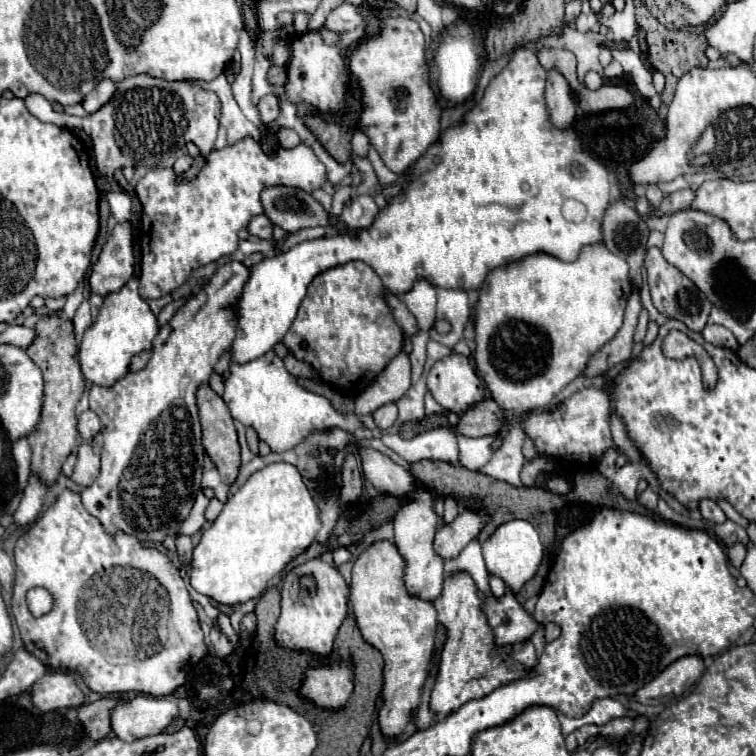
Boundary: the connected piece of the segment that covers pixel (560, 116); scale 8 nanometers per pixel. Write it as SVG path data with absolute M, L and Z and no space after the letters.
M549 71L547 87L545 87L545 105L549 111L549 121L557 129L569 129L575 119L575 99L571 95L569 83L559 71Z

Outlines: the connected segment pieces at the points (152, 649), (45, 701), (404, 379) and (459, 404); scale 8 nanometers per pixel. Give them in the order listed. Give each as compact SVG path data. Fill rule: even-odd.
M65 489L43 517L19 537L15 563L17 579L11 613L19 625L25 649L49 669L79 673L93 693L171 695L185 683L191 660L199 661L207 653L197 609L189 593L183 593L179 599L175 591L169 603L169 587L165 591L159 585L161 581L183 583L177 567L165 553L155 547L143 547L131 535L109 537L101 523L87 513L81 495L71 489ZM111 565L131 565L133 569ZM33 587L43 587L53 597L53 609L41 617L33 617L25 603L25 593ZM173 611L181 611L179 635L171 625Z
M47 673L29 689L29 693L33 697L33 705L41 711L85 703L85 695L75 685L75 679L69 673Z
M401 351L395 355L387 369L355 399L355 413L373 413L385 403L399 401L411 385L411 363L409 355Z
M457 353L439 359L429 369L427 389L441 407L457 415L483 399L483 385L469 363L469 357Z

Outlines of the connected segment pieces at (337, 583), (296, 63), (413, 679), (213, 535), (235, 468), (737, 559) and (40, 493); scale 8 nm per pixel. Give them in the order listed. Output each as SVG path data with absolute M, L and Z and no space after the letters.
M311 559L299 567L293 567L283 579L281 615L275 631L277 643L289 649L311 651L315 655L329 655L337 629L347 617L347 597L349 587L333 565L321 559Z
M305 31L293 37L291 59L285 71L287 71L287 85L285 85L287 101L295 105L309 103L319 113L339 113L345 109L345 95L349 85L347 49L343 49L341 45L327 45L321 39L321 31Z
M379 541L359 555L353 565L351 581L351 603L357 627L365 641L377 647L385 659L379 727L389 741L395 741L403 735L415 709L421 703L421 691L427 677L427 665L431 661L437 629L437 611L433 603L407 595L403 587L403 567L405 561L401 559L397 547L389 541Z
M271 463L265 469L253 473L249 481L227 499L221 515L207 529L203 529L201 541L193 549L189 583L197 593L221 605L247 603L259 597L267 589L269 581L281 575L285 565L315 541L319 527L321 527L319 511L315 503L311 503L309 499L307 487L301 481L299 471L289 463Z
M201 385L197 391L197 405L199 405L199 417L201 417L201 427L203 427L203 445L211 461L215 463L217 471L221 473L223 481L227 485L233 485L239 473L241 465L241 455L239 455L239 441L237 441L237 431L233 425L233 417L225 405L225 401L211 391L209 385Z
M736 543L727 549L727 557L733 566L739 568L746 557L746 546L741 543Z
M29 477L29 483L25 487L25 493L23 493L23 499L15 511L15 525L19 529L27 527L29 523L33 523L37 519L37 513L41 509L41 503L43 503L43 497L47 493L47 487L37 479L37 477Z

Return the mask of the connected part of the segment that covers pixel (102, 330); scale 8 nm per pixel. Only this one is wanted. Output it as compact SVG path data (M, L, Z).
M131 279L121 291L105 297L105 305L99 311L97 321L87 329L79 347L81 373L89 383L111 387L119 377L129 373L131 357L143 349L151 349L151 343L159 331L159 321L149 309L147 301L139 295L137 279Z

